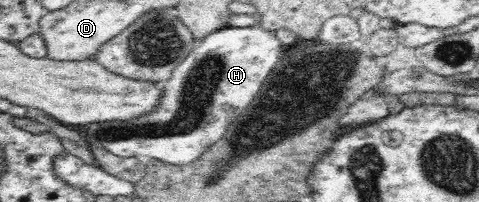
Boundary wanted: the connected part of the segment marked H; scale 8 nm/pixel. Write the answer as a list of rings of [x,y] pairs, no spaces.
[[[258,25],[253,28],[224,28],[209,33],[192,45],[190,53],[170,71],[170,77],[160,85],[160,97],[150,111],[132,119],[90,123],[86,127],[85,141],[90,147],[104,147],[119,157],[158,159],[172,166],[194,163],[208,152],[212,144],[224,137],[228,125],[250,105],[256,91],[262,87],[264,77],[270,73],[284,49],[273,32],[264,31]]]

